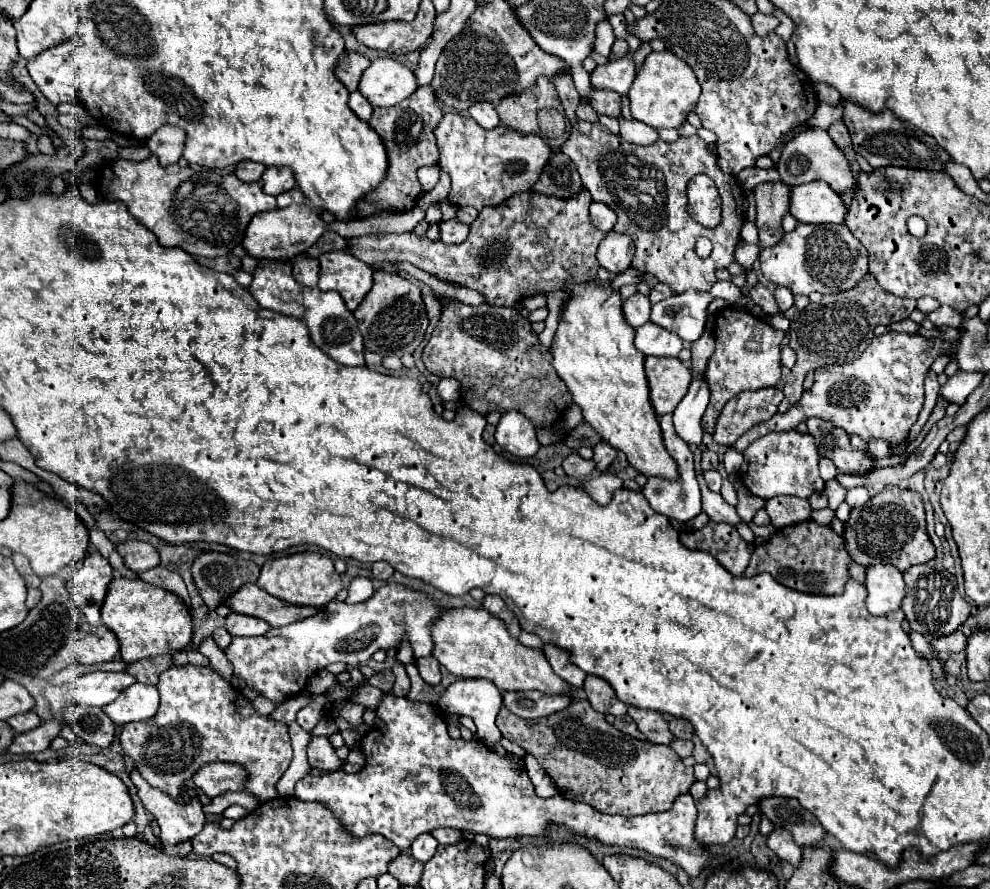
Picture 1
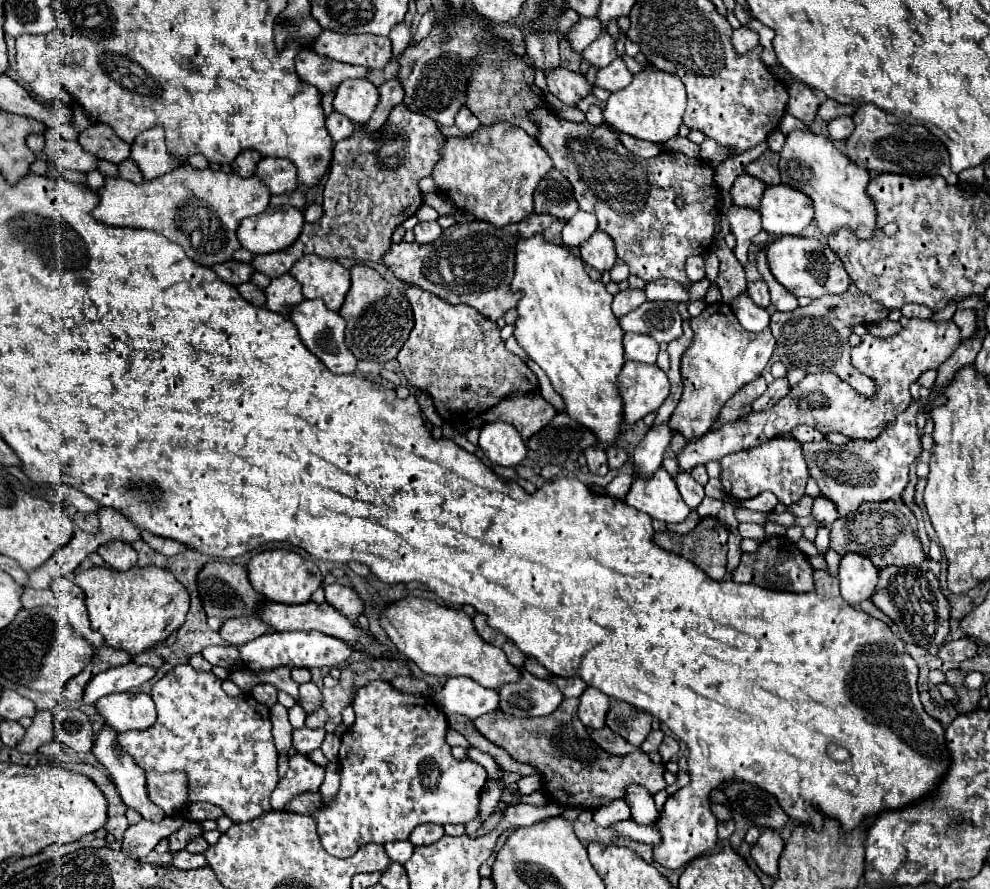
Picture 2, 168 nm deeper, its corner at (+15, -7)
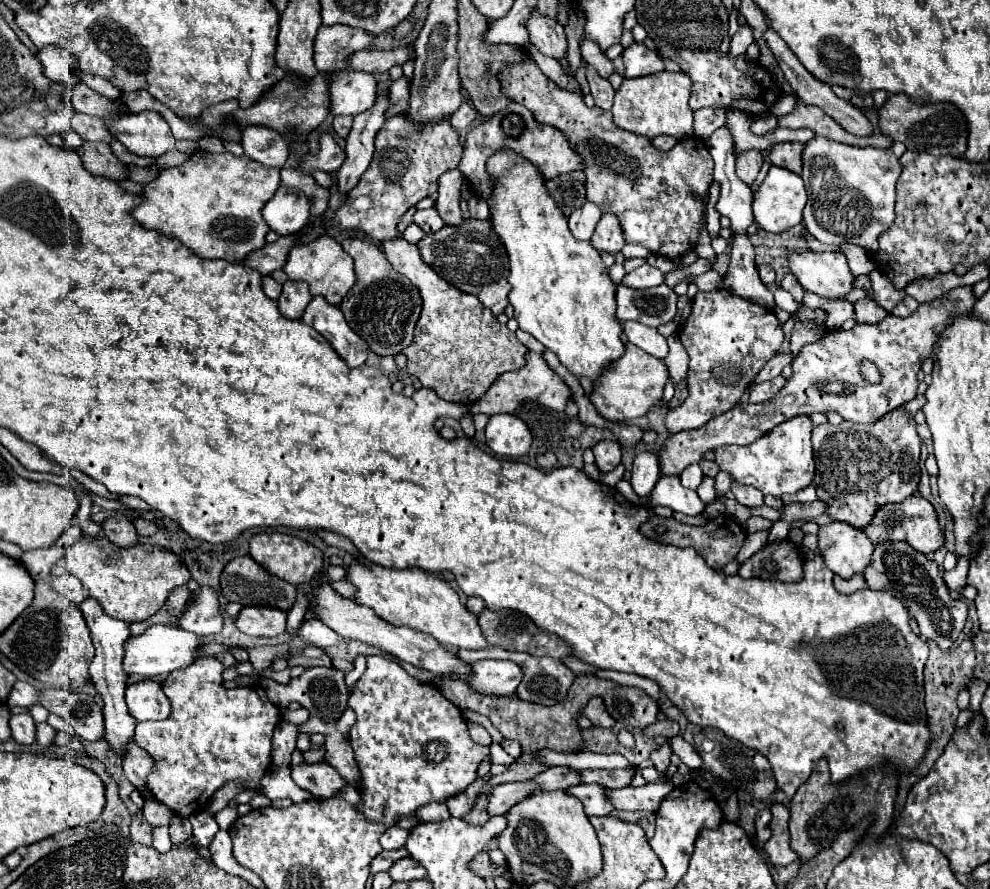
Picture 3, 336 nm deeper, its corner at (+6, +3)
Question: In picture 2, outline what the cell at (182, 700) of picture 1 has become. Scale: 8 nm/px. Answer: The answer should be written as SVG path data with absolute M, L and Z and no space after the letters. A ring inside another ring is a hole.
M190 664L176 666L172 672L162 676L152 686L152 698L156 702L158 720L148 730L118 734L120 746L132 754L136 764L144 772L174 772L182 770L188 778L189 799L184 807L195 802L208 802L217 805L234 822L250 822L266 812L270 812L270 794L276 788L278 772L278 752L272 738L270 710L256 702L250 694L240 694L230 698L220 688L220 678L212 672L198 672Z

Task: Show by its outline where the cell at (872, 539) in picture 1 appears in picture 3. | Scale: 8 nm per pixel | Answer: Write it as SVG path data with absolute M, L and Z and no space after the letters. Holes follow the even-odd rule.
M919 494L909 496L907 500L897 502L897 504L883 504L875 512L873 520L865 528L861 528L861 532L865 532L873 540L873 544L907 542L909 546L913 546L917 552L923 552L923 554L935 552L943 546L943 530L937 524L935 508L931 506L931 502L927 502Z

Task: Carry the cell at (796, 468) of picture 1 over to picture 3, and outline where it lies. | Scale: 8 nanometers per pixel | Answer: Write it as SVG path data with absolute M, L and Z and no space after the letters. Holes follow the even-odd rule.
M797 416L775 426L771 432L749 446L719 446L715 450L715 462L721 470L729 472L735 482L753 486L763 494L777 498L781 498L783 494L797 494L799 490L809 486L815 476L811 430L811 420L807 416Z

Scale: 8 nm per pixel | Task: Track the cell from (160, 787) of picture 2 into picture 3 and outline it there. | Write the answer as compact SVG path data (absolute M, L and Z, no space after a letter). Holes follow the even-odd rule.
M135 742L129 744L127 748L129 752L123 758L123 772L127 776L127 780L135 786L135 790L141 796L147 796L147 786L145 786L145 778L149 776L149 772L153 770L153 758L139 748Z

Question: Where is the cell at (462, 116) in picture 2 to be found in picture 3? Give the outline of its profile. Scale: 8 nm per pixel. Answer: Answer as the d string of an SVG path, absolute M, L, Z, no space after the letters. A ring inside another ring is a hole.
M463 102L463 104L459 106L459 110L451 114L449 122L451 122L451 126L453 126L455 130L465 130L465 128L469 128L469 126L473 124L475 118L477 118L477 110L475 110L471 104Z

